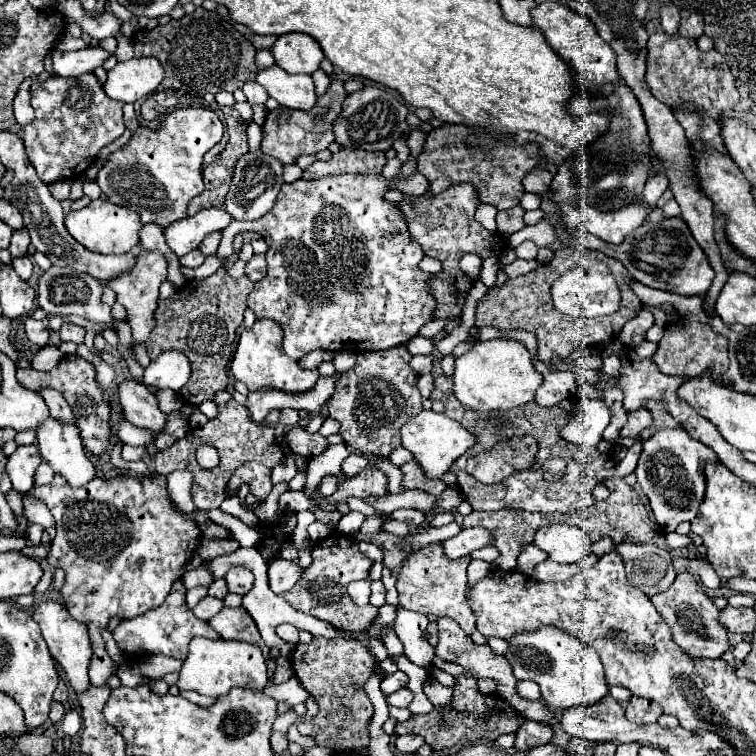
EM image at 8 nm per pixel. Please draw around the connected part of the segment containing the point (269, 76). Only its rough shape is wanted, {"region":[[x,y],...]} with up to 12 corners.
{"region":[[278,65],[256,81],[282,107],[310,111],[316,103],[310,75]]}

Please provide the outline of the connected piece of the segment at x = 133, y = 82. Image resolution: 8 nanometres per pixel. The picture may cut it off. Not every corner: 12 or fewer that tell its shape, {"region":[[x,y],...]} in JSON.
{"region":[[134,57],[108,71],[110,99],[134,103],[152,95],[164,71]]}

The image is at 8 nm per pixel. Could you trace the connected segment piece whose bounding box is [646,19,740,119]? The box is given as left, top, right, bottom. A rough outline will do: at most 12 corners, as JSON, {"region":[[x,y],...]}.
{"region":[[650,33],[646,83],[668,107],[720,115],[740,99],[718,51]]}

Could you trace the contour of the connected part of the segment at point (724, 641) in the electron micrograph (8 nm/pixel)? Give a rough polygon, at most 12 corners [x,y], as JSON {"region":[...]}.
{"region":[[690,573],[652,603],[694,659],[720,659],[718,607]]}

